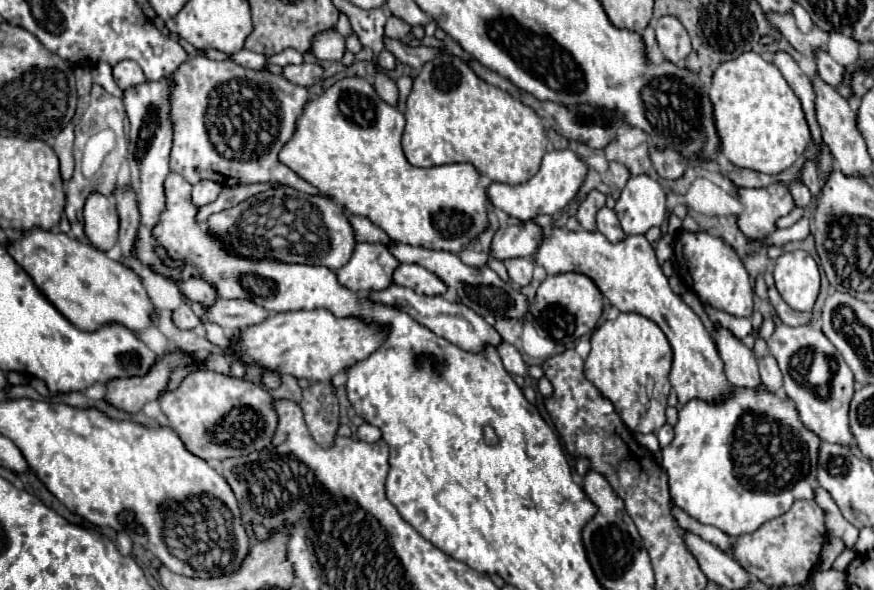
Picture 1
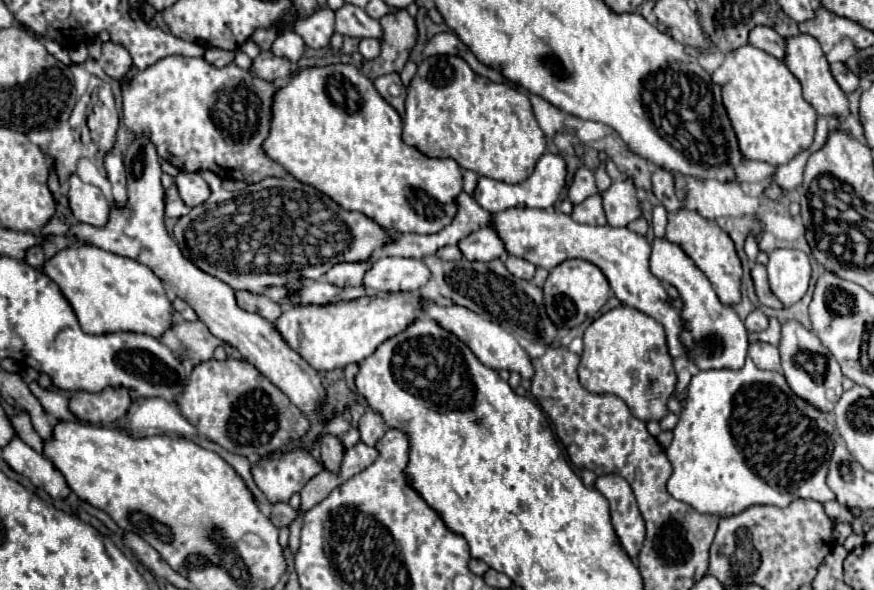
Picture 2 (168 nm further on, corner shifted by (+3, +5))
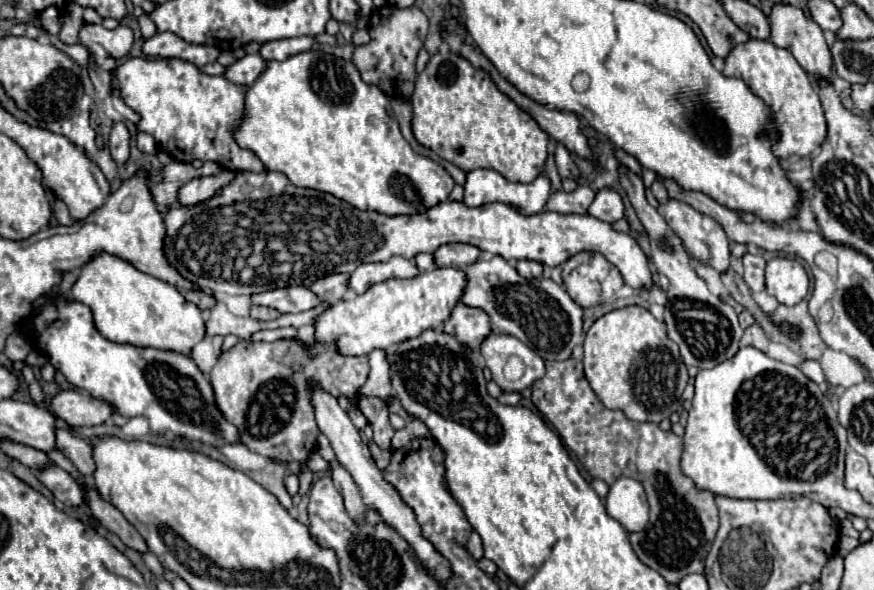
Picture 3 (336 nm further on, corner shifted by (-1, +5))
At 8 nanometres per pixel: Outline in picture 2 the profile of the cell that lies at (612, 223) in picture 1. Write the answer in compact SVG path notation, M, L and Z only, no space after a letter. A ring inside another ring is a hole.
M592 195L588 197L584 203L574 207L572 213L574 221L580 223L588 223L588 225L606 225L606 215L604 215L604 207L602 207L602 197L600 195Z

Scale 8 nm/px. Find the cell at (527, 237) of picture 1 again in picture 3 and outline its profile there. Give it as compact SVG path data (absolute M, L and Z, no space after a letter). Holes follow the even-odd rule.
M448 243L442 245L434 251L434 263L436 265L450 265L450 267L458 267L464 269L470 263L474 263L474 259L480 255L480 249L476 249L474 245L464 245L464 243Z

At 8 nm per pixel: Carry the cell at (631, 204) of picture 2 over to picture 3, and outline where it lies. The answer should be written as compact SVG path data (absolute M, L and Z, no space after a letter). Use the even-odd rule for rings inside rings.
M600 189L596 191L592 205L588 207L588 215L606 223L614 223L624 217L624 203L616 191Z

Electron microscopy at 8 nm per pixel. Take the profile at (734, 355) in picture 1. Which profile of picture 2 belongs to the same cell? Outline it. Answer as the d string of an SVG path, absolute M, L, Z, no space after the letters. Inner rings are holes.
M654 239L650 269L660 281L674 285L684 299L682 317L686 325L682 339L688 349L688 361L698 369L742 369L748 355L748 331L736 311L720 303L710 281L692 265L692 259L668 239Z

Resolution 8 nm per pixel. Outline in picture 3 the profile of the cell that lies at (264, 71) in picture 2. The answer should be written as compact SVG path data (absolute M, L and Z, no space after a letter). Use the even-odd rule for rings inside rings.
M244 55L242 59L226 67L224 77L236 85L248 87L258 77L260 69L264 69L264 59L260 55Z

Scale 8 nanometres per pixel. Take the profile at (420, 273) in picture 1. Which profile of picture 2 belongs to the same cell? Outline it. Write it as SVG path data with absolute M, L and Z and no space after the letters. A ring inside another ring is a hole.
M380 257L364 277L366 289L376 289L376 293L402 293L418 291L430 279L428 267L420 259L406 257Z

